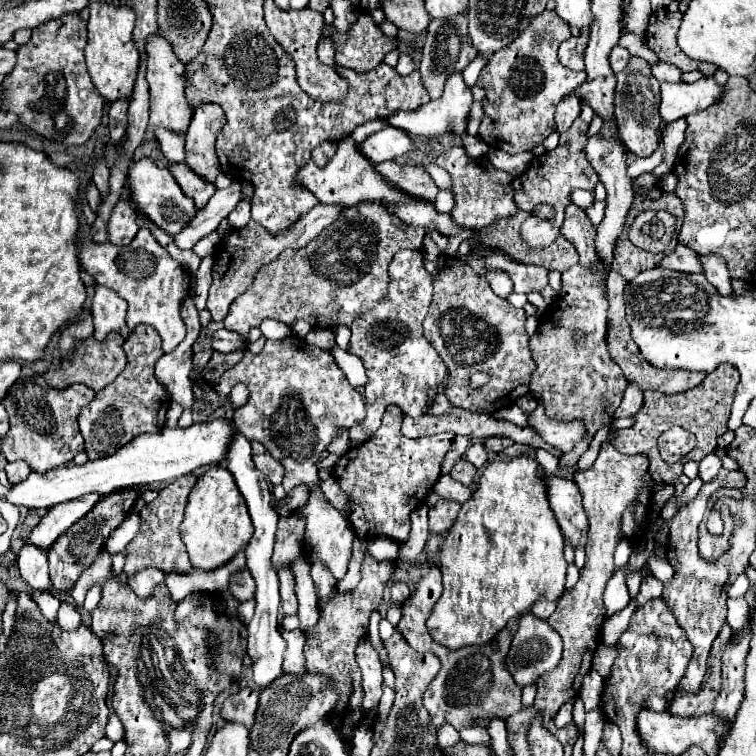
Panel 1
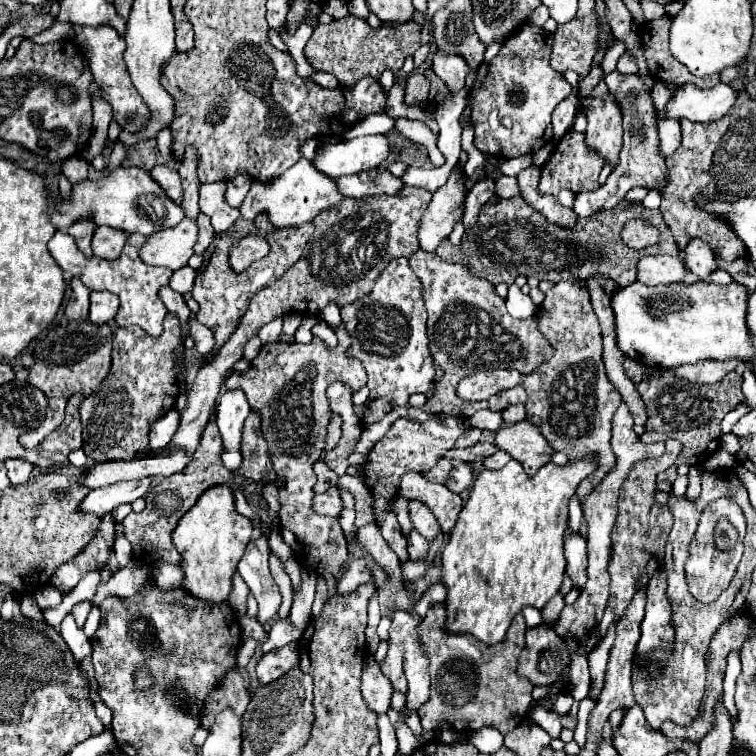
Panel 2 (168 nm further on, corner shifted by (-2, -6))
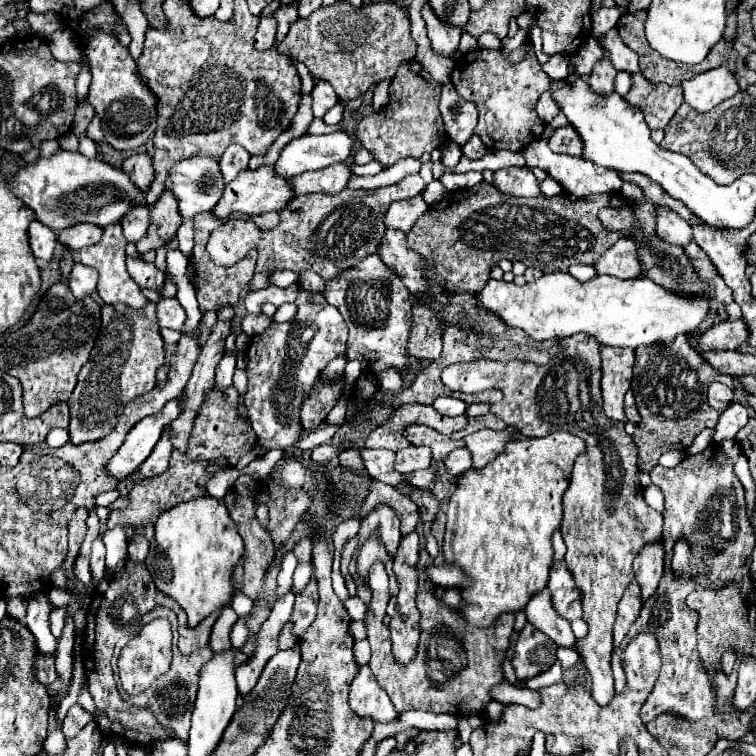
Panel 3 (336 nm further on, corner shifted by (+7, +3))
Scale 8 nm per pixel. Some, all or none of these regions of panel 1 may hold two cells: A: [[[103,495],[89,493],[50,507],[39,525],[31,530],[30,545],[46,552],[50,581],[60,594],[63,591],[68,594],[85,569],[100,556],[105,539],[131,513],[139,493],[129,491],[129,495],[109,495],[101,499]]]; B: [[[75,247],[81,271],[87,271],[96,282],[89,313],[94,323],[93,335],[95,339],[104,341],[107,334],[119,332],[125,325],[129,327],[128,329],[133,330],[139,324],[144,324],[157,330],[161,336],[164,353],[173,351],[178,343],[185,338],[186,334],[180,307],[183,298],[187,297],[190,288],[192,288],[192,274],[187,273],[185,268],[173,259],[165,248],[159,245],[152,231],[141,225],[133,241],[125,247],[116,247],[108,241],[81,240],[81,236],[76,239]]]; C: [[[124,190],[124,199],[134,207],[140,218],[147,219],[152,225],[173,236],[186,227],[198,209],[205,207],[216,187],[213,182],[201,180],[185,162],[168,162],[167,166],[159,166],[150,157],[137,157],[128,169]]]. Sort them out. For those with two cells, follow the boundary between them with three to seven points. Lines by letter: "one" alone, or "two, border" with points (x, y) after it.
A: two, border (101, 499), (83, 517), (65, 530), (45, 551)
B: two, border (96, 284), (103, 284), (112, 288), (126, 303), (124, 316), (126, 324)
C: two, border (166, 166), (176, 180), (177, 185), (193, 201), (193, 206), (197, 210)

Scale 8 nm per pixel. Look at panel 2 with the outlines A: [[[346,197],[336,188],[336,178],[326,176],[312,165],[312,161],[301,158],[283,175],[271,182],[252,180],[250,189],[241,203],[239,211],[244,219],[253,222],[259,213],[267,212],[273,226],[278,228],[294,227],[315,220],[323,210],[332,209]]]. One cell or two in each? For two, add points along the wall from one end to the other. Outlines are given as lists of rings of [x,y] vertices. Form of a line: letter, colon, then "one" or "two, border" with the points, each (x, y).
A: one

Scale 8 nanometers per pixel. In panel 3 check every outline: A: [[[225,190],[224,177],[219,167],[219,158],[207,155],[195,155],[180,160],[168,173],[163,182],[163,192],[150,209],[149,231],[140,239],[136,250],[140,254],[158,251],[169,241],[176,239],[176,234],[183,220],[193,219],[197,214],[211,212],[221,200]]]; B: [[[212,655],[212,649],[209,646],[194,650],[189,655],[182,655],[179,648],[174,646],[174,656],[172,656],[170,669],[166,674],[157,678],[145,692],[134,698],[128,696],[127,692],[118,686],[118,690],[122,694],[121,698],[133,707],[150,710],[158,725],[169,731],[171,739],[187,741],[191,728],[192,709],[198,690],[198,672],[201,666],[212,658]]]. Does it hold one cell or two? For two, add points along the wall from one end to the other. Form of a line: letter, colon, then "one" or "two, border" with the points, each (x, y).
A: two, border (163, 191), (168, 190), (175, 197), (177, 212), (183, 219)
B: one

